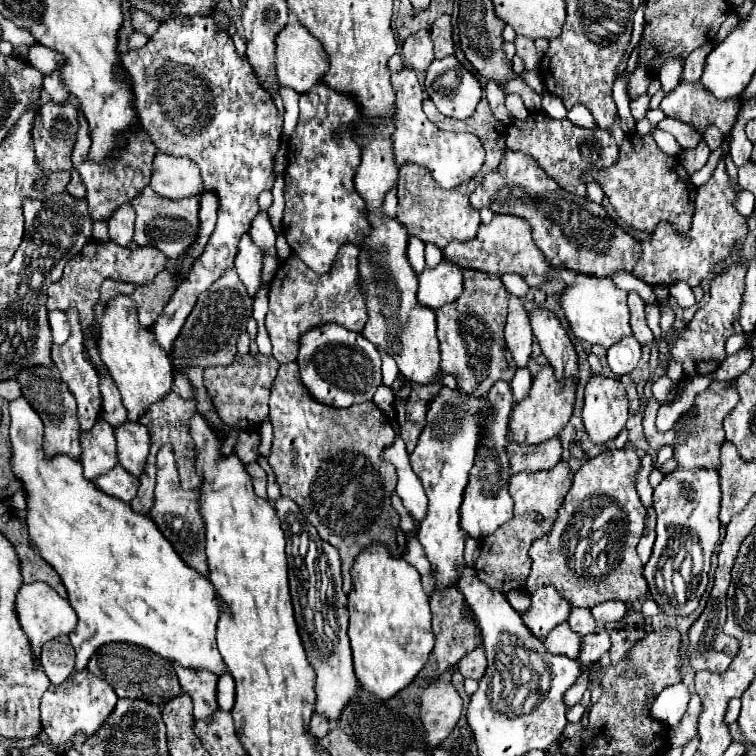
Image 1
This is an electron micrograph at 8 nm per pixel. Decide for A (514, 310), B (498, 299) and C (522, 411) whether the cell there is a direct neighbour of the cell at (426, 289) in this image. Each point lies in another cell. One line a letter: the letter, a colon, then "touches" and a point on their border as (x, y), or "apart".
A: apart
B: touches (459, 294)
C: apart

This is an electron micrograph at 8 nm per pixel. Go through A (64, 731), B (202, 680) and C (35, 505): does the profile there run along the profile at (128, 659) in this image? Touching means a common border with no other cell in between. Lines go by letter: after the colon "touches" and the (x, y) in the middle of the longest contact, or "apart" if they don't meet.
A: touches (103, 679)
B: touches (177, 678)
C: touches (135, 645)

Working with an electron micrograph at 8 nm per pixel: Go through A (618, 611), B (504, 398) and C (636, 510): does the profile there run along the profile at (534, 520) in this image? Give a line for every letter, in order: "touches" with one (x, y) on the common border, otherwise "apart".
A: apart
B: touches (512, 510)
C: touches (551, 528)

